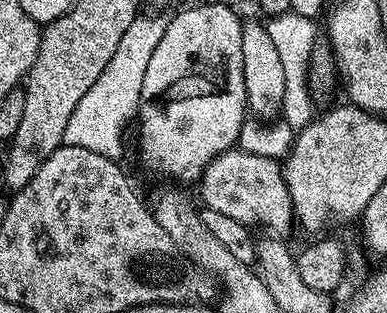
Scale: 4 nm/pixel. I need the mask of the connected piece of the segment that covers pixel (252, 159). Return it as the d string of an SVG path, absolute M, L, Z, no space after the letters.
M232 147L222 153L213 163L207 165L201 178L203 185L203 205L213 211L221 211L221 215L230 215L237 223L254 226L254 221L264 229L264 234L275 239L287 239L291 233L291 224L295 225L295 203L287 186L287 175L284 166L276 158L247 153L240 147Z

